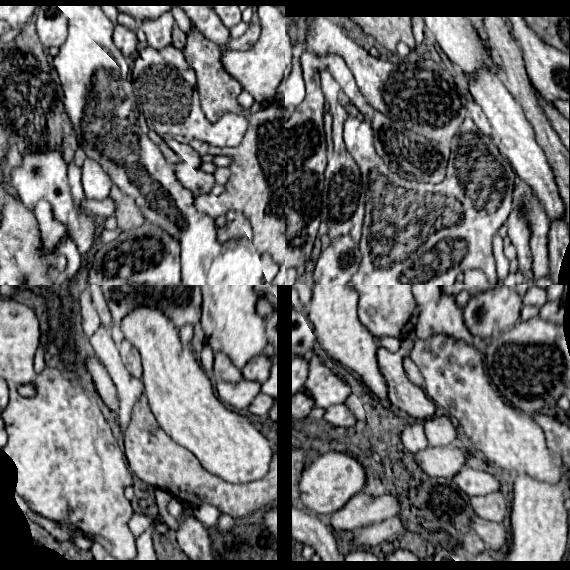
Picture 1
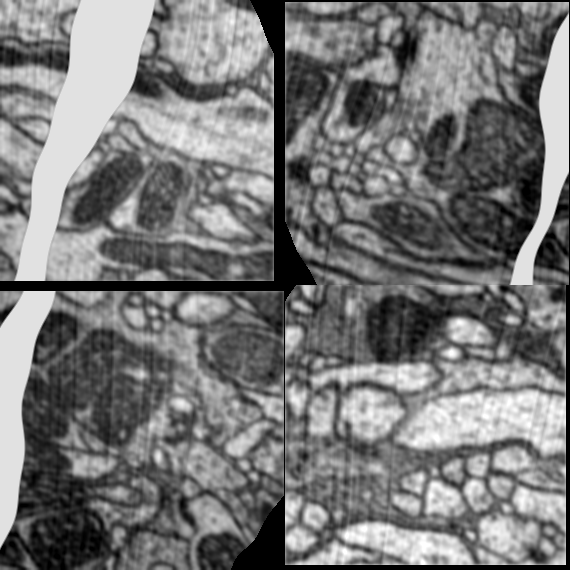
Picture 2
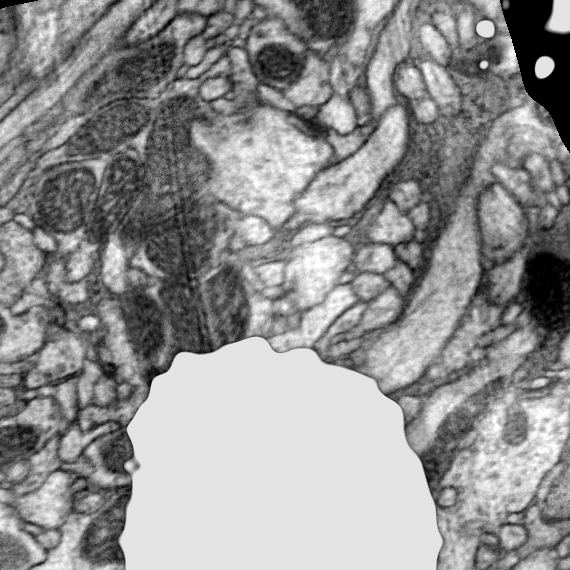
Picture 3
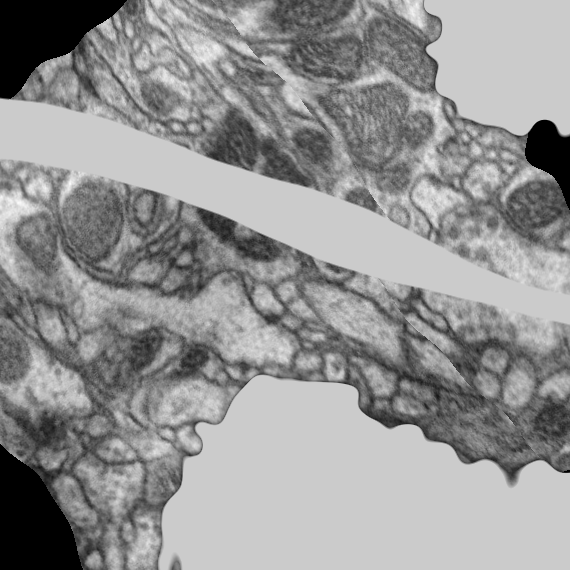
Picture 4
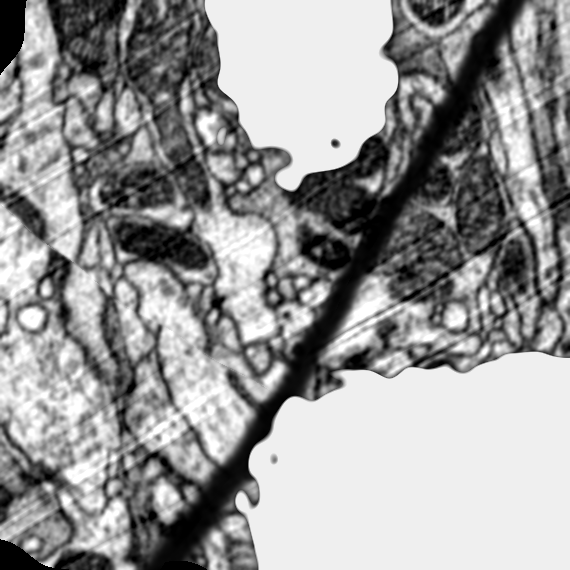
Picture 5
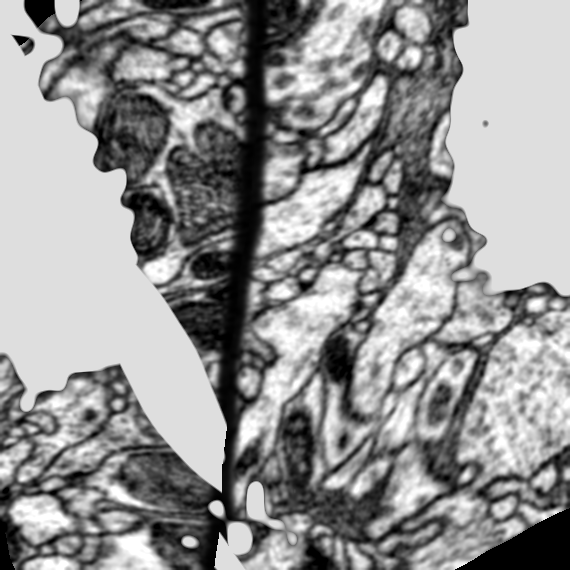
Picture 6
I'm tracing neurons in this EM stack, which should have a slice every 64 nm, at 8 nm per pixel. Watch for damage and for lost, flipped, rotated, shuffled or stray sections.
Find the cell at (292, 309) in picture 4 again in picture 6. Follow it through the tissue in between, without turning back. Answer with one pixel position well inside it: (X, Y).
(281, 263)

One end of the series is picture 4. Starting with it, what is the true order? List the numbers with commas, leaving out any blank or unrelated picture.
4, 6, 1, 5, 2, 3

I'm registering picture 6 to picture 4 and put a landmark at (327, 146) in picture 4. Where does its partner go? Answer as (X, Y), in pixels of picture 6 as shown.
(214, 257)

